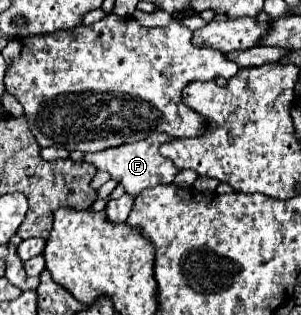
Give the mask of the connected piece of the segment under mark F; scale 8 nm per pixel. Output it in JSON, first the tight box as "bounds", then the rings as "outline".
{"bounds":[85,134,179,196],"outline":[[[151,134],[147,140],[141,142],[133,142],[133,144],[123,144],[123,146],[115,146],[115,148],[107,148],[103,152],[89,152],[85,154],[85,160],[91,162],[97,170],[107,170],[111,174],[111,178],[119,178],[121,186],[125,186],[127,194],[137,196],[141,190],[151,188],[151,186],[159,186],[159,184],[171,184],[173,178],[177,176],[179,168],[165,156],[159,154],[159,146],[163,142],[173,140],[167,134]]]}

